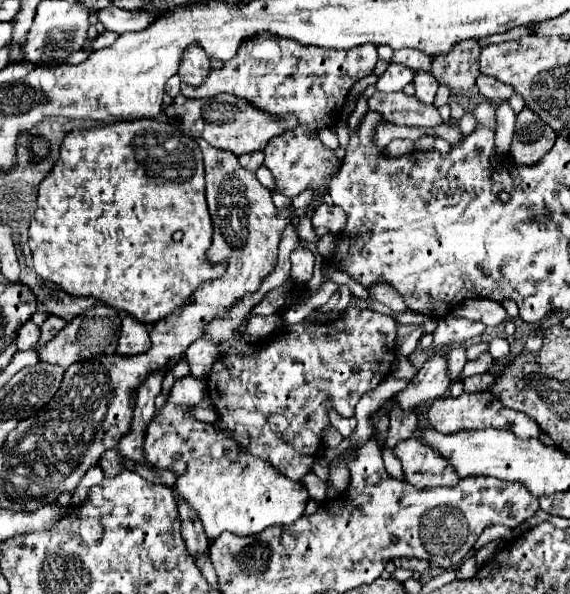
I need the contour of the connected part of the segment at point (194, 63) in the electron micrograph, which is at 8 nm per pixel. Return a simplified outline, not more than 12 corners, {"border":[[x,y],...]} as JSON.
{"border":[[189,47],[179,67],[181,81],[199,87],[211,63],[203,49]]}

